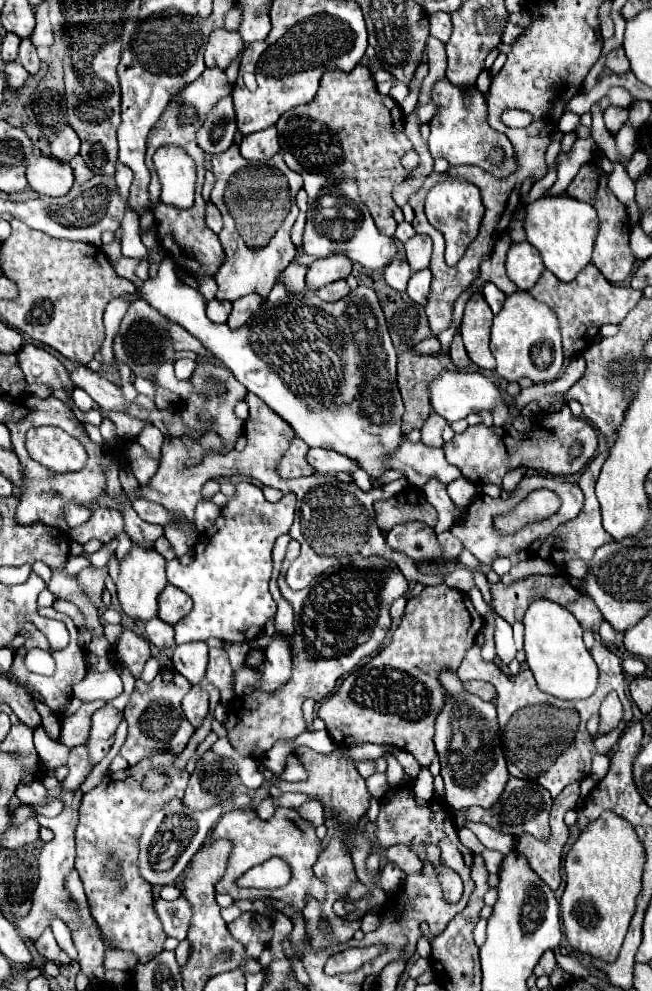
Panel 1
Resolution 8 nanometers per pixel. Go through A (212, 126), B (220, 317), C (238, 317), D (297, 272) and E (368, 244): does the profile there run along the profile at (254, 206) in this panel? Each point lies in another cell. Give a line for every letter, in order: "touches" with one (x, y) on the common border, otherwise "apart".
A: touches (223, 151)
B: touches (223, 300)
C: touches (247, 295)
D: touches (284, 269)
E: touches (294, 171)

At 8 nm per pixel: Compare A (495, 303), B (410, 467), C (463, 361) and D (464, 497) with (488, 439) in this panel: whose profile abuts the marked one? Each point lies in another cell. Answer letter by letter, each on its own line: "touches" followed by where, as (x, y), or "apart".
A: apart
B: touches (451, 463)
C: apart
D: touches (468, 480)

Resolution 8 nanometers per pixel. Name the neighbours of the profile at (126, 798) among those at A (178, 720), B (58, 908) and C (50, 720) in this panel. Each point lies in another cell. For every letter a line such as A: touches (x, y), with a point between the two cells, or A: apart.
A: touches (155, 753)
B: touches (74, 831)
C: apart

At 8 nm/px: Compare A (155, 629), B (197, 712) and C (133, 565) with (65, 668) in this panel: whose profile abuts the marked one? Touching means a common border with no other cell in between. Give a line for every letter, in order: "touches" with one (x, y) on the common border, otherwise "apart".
A: apart
B: apart
C: apart

